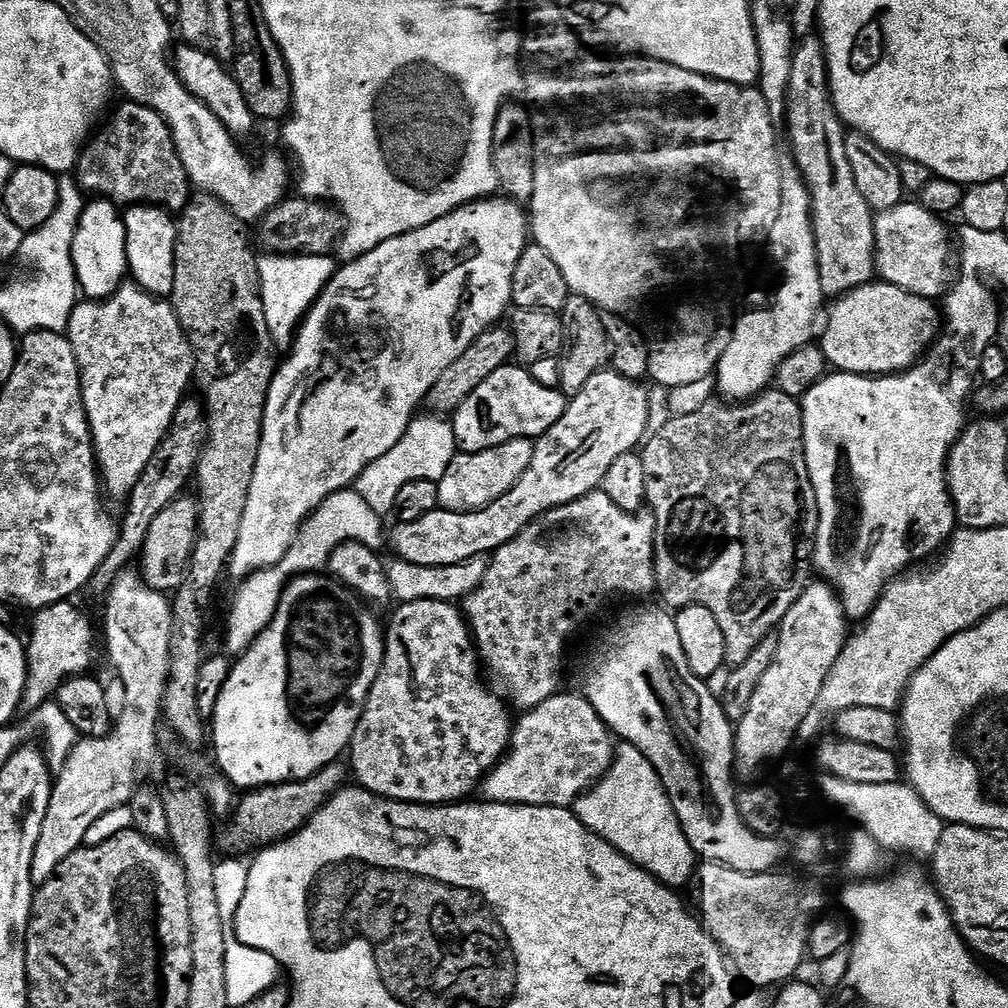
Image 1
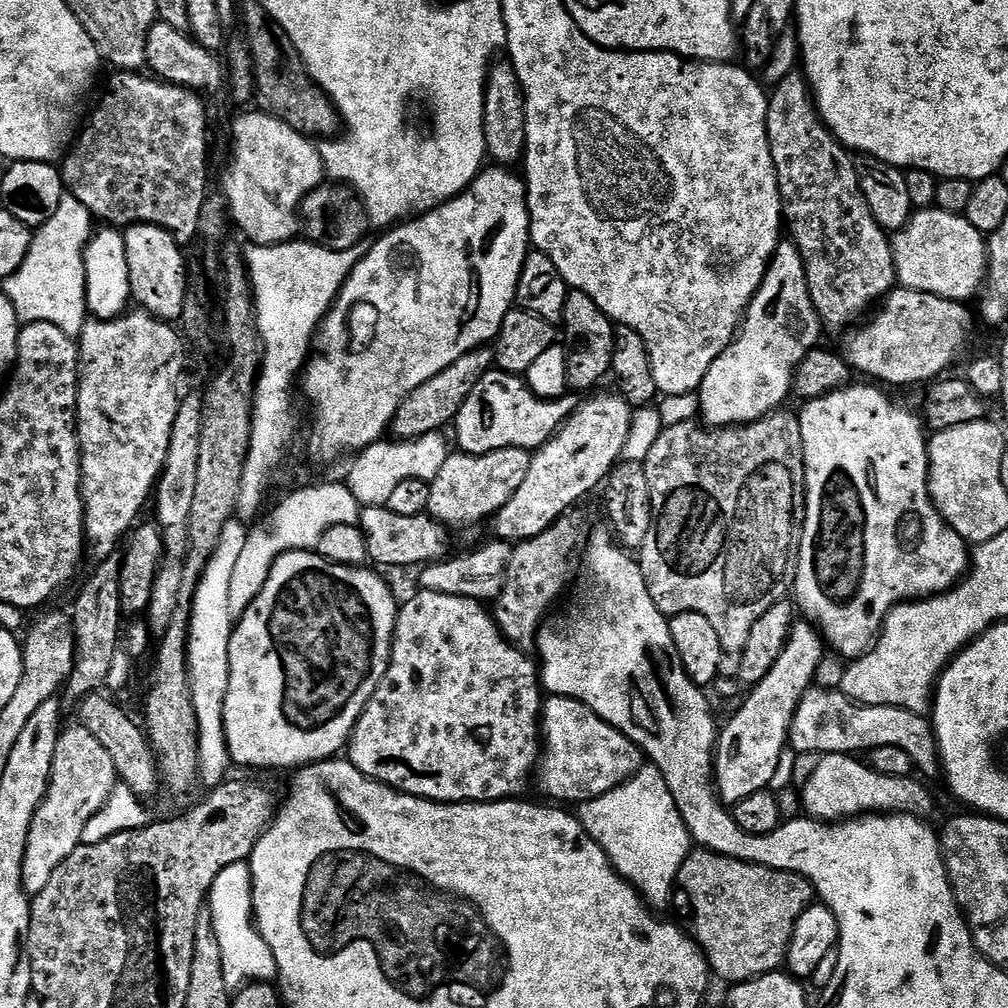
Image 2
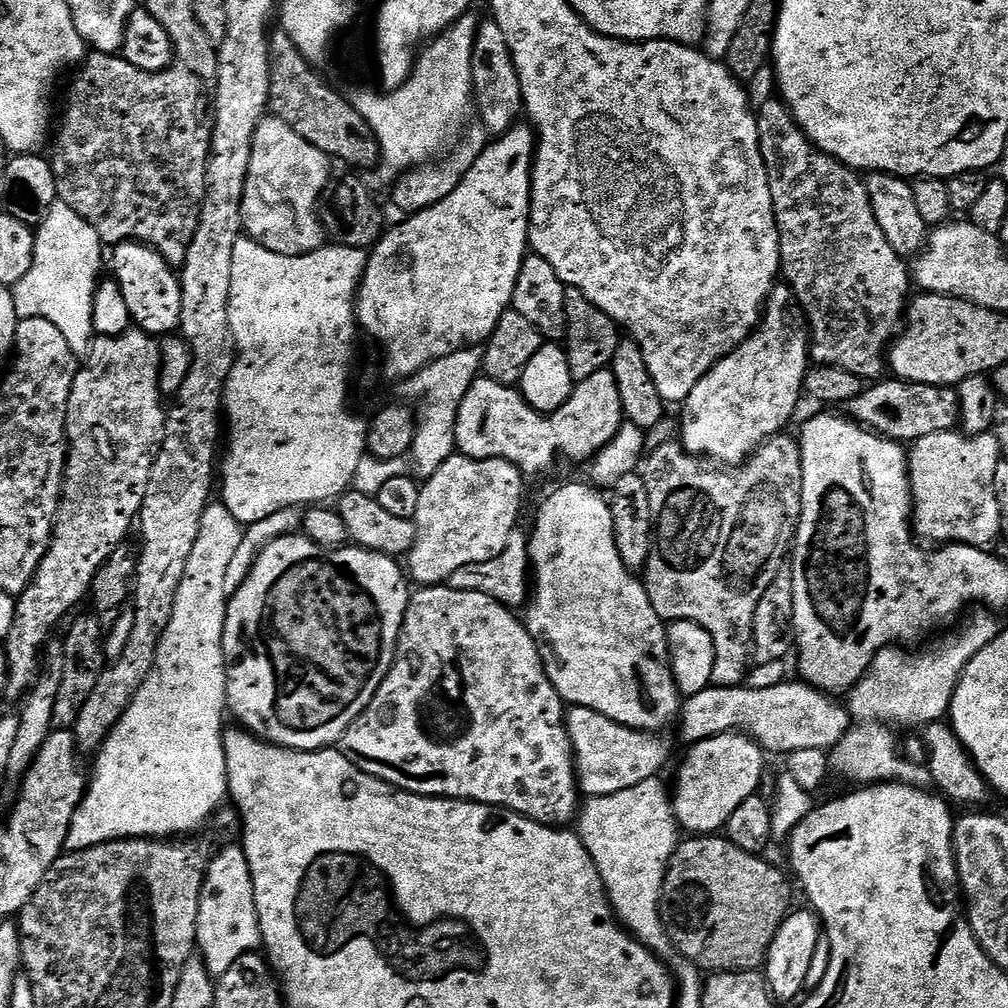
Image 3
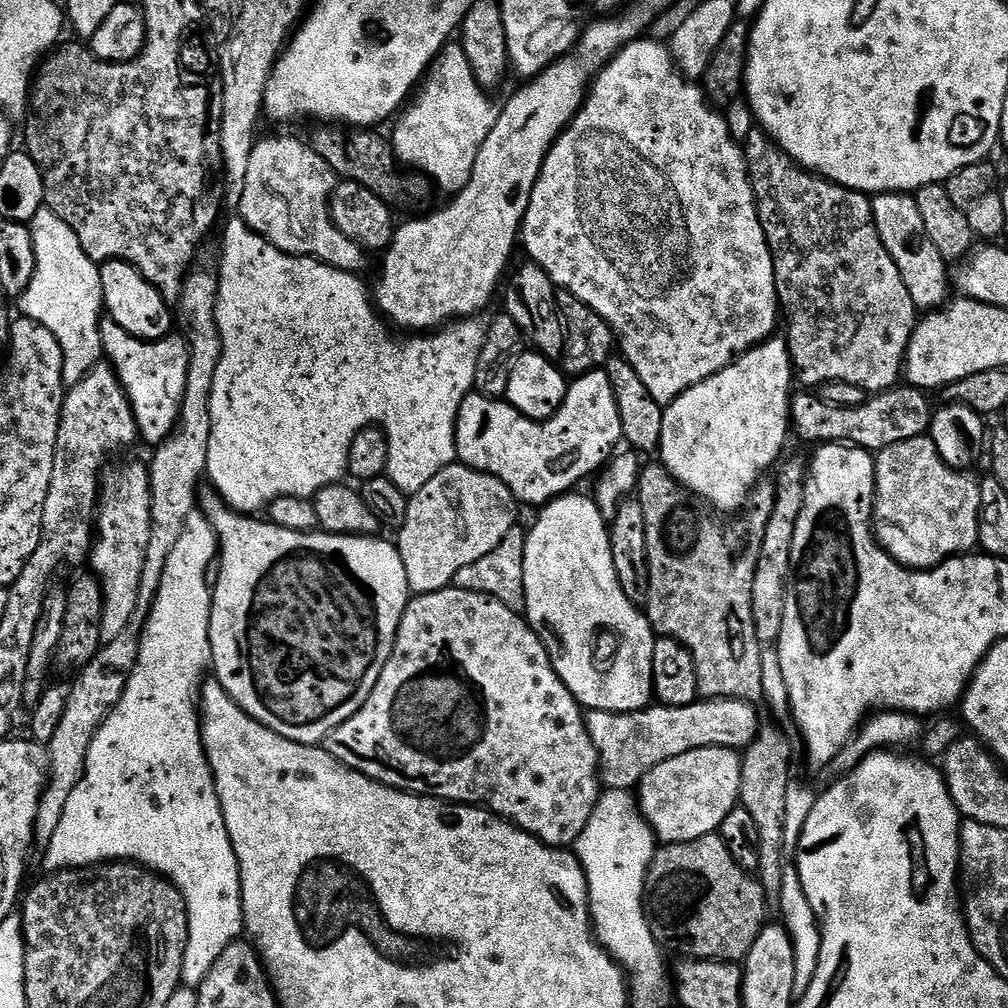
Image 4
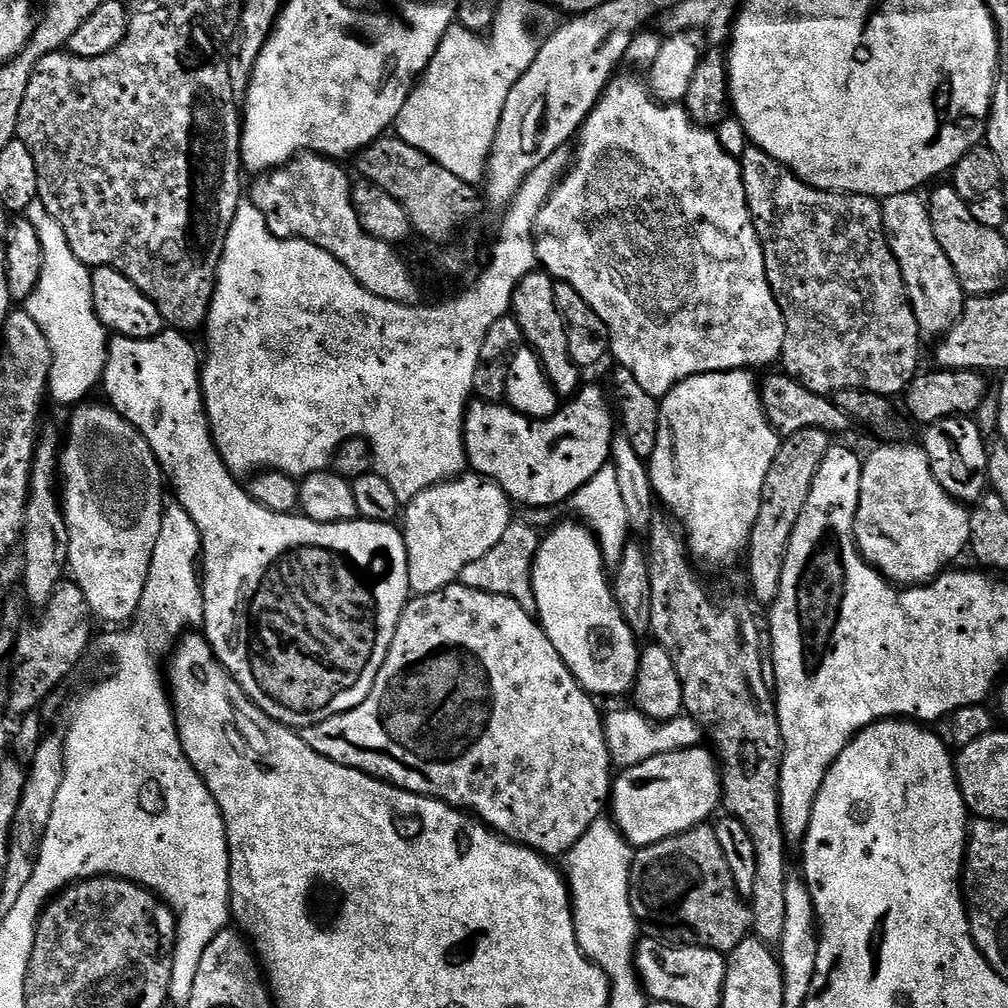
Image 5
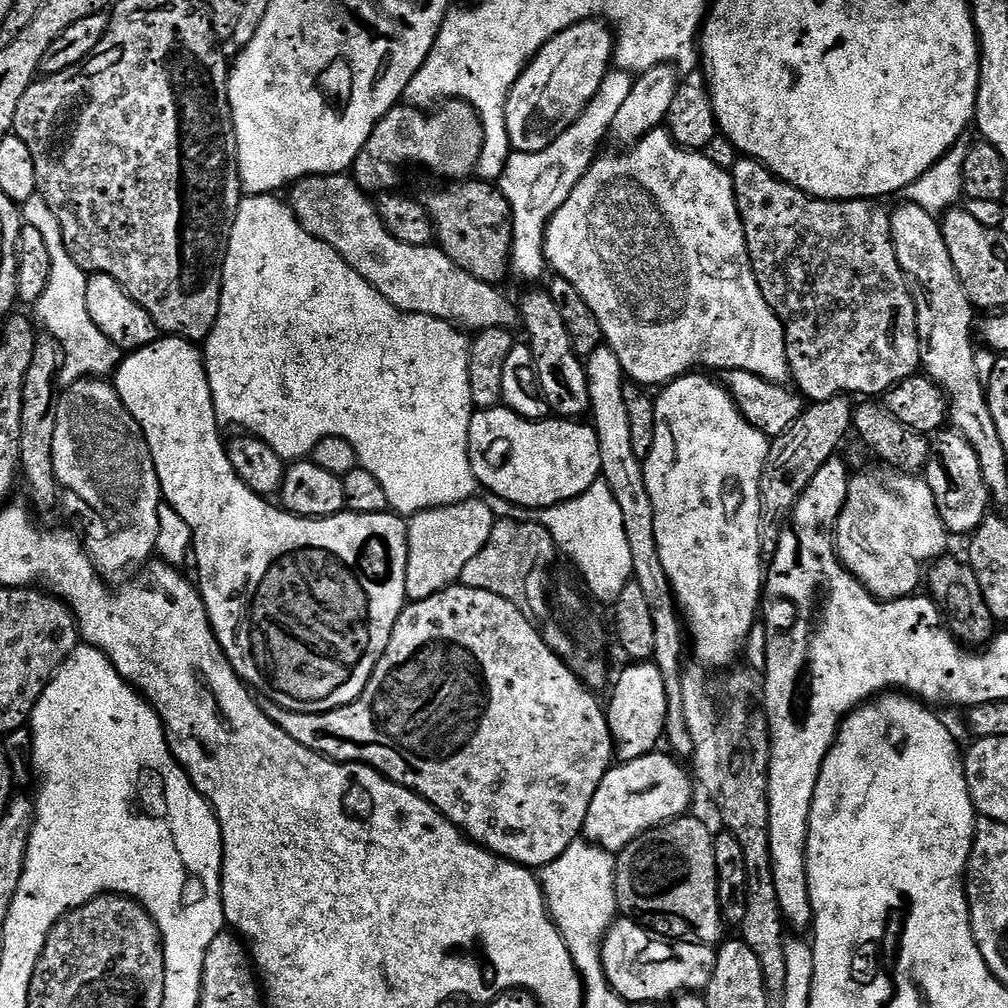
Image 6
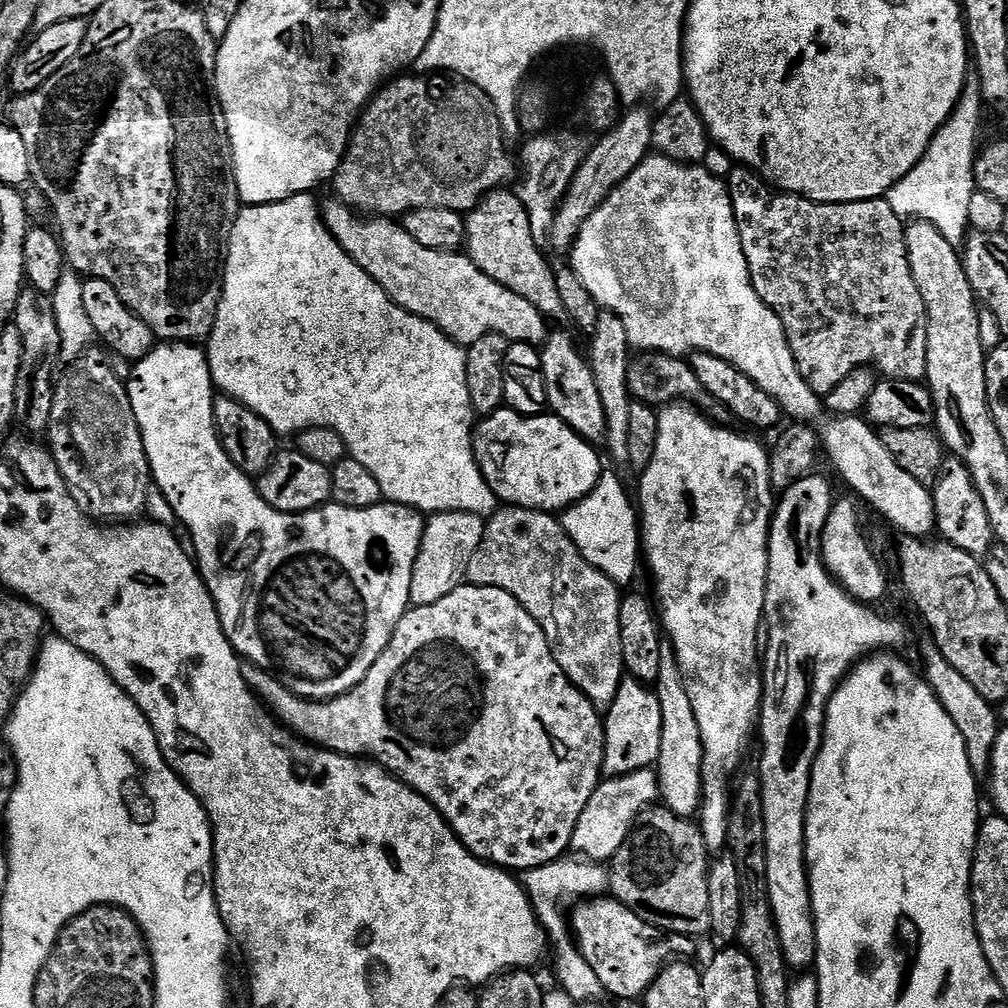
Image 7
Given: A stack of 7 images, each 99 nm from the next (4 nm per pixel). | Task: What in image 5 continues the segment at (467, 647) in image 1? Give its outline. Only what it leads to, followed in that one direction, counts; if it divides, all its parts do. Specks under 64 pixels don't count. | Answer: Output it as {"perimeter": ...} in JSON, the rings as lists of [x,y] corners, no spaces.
{"perimeter":[[[457,582],[425,596],[413,595],[404,605],[404,613],[400,615],[396,633],[390,642],[386,662],[382,662],[382,670],[378,670],[378,678],[374,678],[370,694],[366,694],[366,698],[358,706],[354,706],[354,710],[346,710],[317,724],[311,724],[303,729],[302,735],[310,750],[342,766],[365,772],[394,788],[404,788],[419,796],[443,800],[450,807],[475,816],[481,824],[487,824],[493,832],[511,840],[513,844],[533,848],[545,858],[556,858],[552,856],[563,857],[567,854],[576,845],[578,838],[586,834],[589,826],[605,815],[606,805],[612,794],[614,765],[606,746],[602,712],[596,709],[595,703],[597,701],[577,682],[566,662],[562,662],[558,650],[554,650],[554,642],[546,638],[544,629],[533,613],[527,612],[510,598],[470,590]]]}

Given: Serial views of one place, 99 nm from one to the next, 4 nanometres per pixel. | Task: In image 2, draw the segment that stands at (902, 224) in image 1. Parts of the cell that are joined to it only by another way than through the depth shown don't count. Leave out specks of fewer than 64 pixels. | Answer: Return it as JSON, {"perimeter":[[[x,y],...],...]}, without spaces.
{"perimeter":[[[938,207],[916,210],[905,228],[891,237],[892,257],[896,267],[897,281],[910,290],[934,294],[938,298],[968,302],[983,289],[988,267],[988,242],[985,233],[970,226],[967,216],[943,212]]]}

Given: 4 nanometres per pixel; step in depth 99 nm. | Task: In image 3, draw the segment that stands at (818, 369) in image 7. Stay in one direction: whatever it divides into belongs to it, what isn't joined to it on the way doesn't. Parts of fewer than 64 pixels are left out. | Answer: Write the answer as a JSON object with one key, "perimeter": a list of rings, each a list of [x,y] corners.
{"perimeter":[[[773,98],[759,108],[756,125],[758,138],[755,143],[764,159],[776,229],[780,235],[780,271],[808,321],[811,363],[825,368],[841,368],[865,382],[879,381],[886,372],[886,353],[910,303],[909,265],[907,268],[904,265],[907,263],[890,242],[886,242],[886,234],[882,234],[882,226],[878,226],[878,218],[874,218],[870,206],[867,183],[853,169],[839,164],[824,152],[816,151],[796,125],[783,100]]]}

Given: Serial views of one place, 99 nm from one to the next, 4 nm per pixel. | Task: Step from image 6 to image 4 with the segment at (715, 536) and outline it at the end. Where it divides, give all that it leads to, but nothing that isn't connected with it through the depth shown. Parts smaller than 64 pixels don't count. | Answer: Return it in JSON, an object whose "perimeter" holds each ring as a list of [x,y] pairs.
{"perimeter":[[[769,338],[756,345],[721,372],[688,388],[664,409],[662,438],[658,449],[659,463],[667,468],[668,473],[683,488],[693,492],[701,500],[707,500],[713,509],[724,514],[739,513],[747,505],[752,489],[763,477],[760,475],[772,463],[775,465],[781,459],[780,451],[788,440],[788,432],[790,436],[790,413],[794,395],[792,355],[787,339],[776,339]]]}

